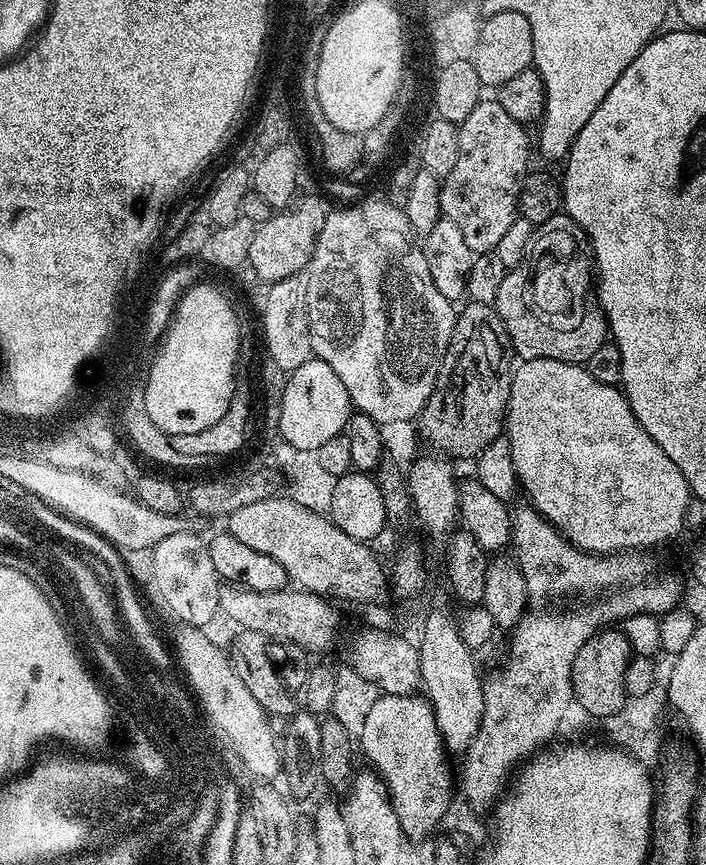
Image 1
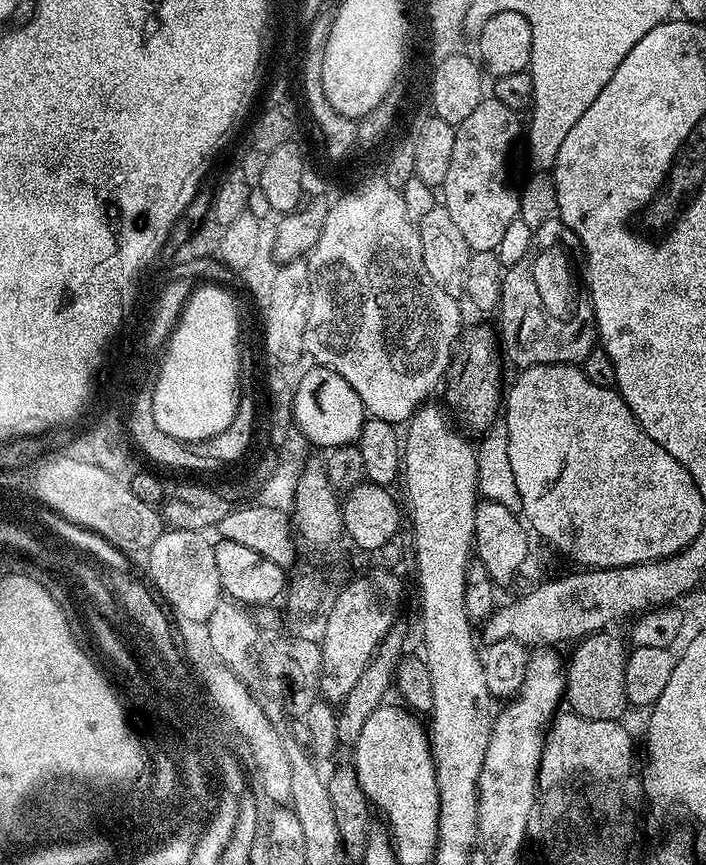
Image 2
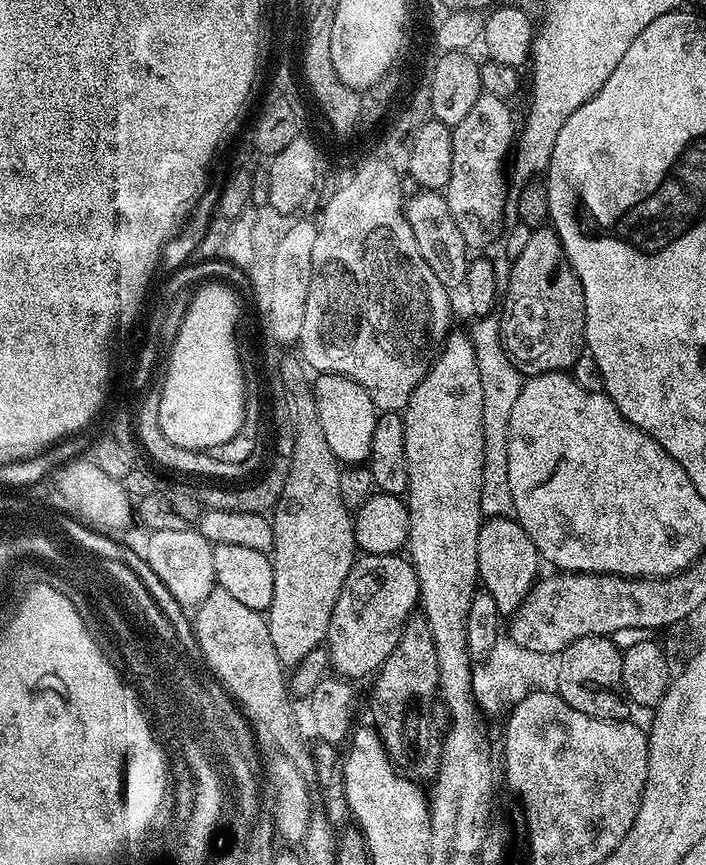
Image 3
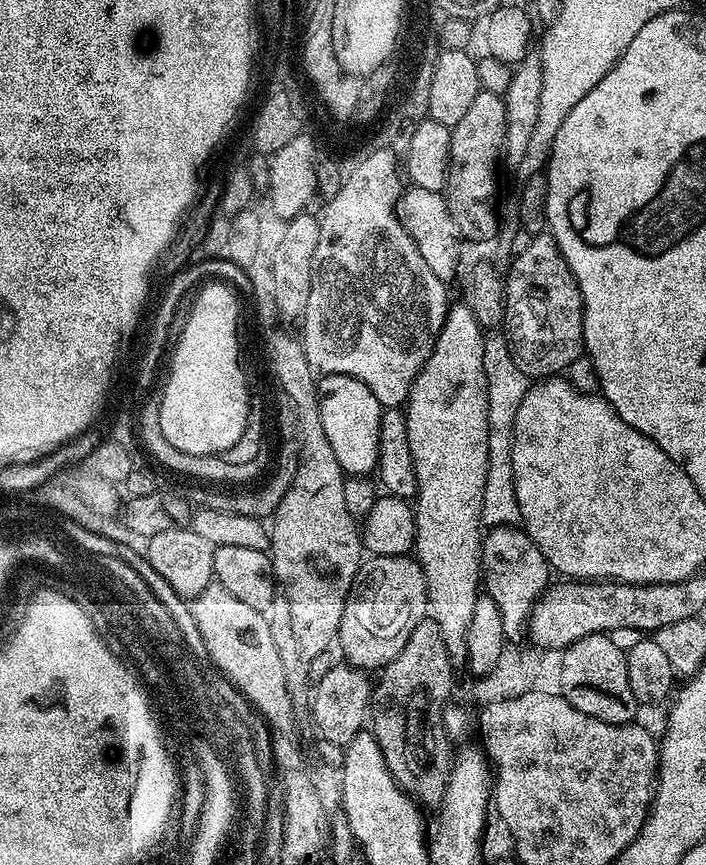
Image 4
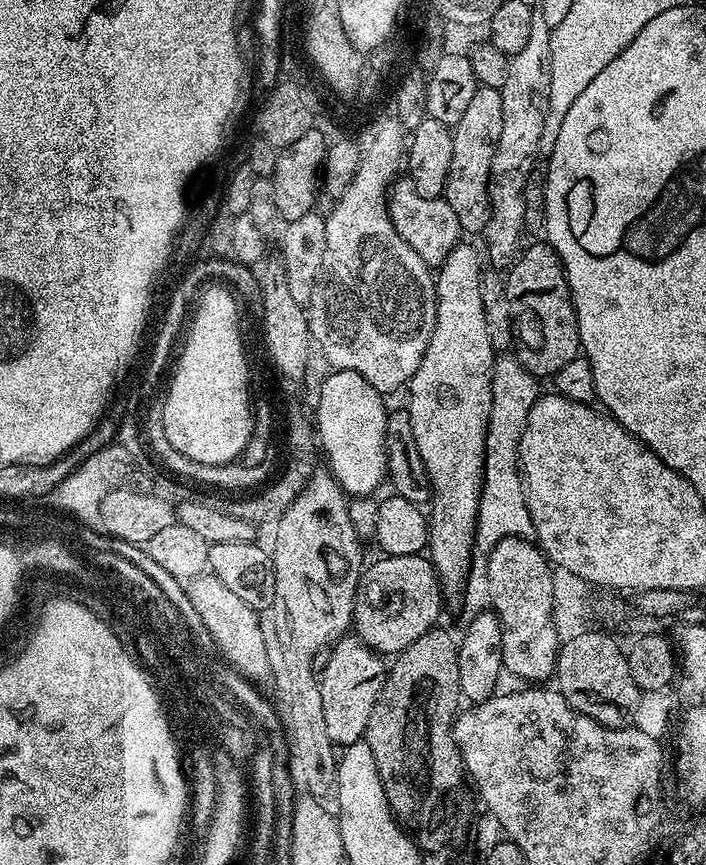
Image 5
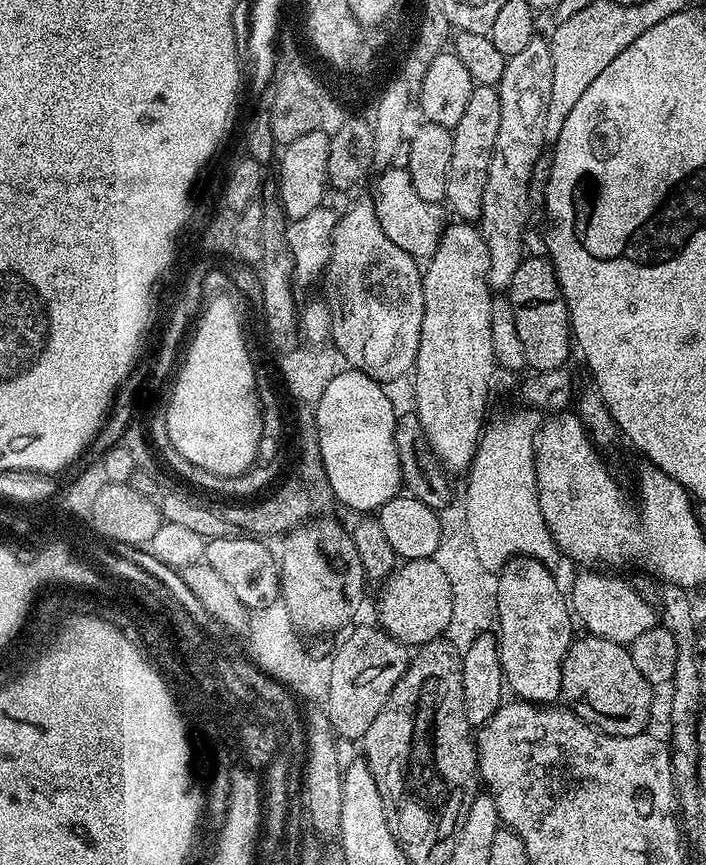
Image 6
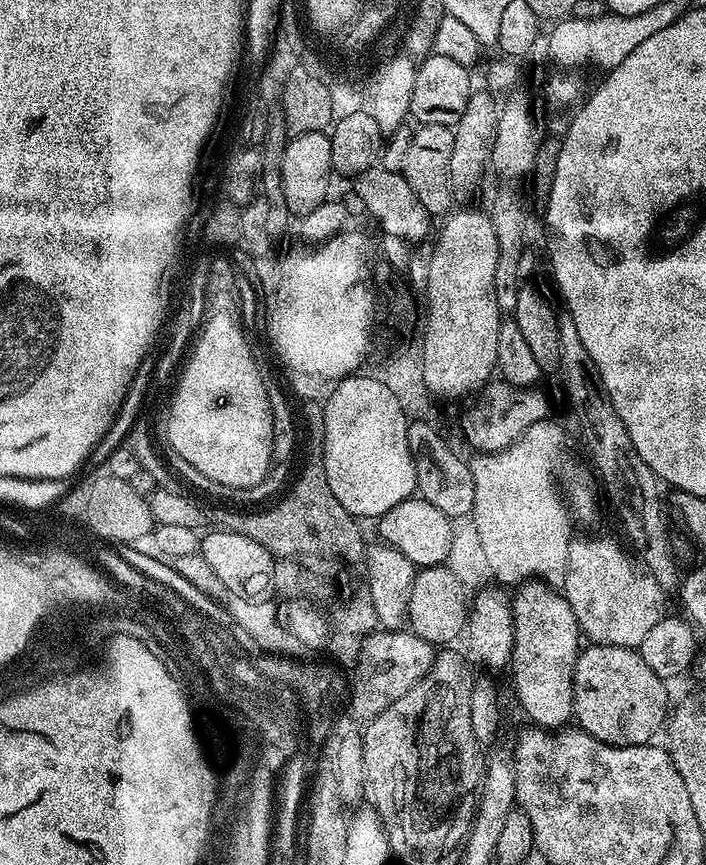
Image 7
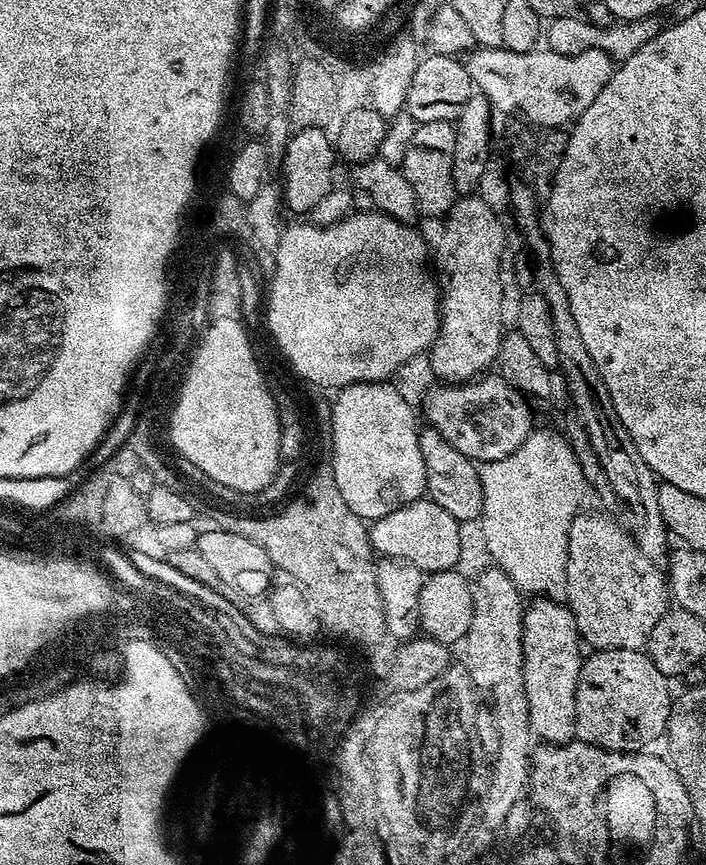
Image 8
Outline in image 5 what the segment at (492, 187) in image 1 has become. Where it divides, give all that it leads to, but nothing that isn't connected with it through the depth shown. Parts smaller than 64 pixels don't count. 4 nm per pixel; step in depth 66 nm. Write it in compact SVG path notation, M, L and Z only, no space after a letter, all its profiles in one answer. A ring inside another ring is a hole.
M477 87L474 98L466 105L462 118L452 128L454 154L450 154L450 170L442 199L450 202L450 207L458 218L465 233L483 233L490 216L490 194L487 182L490 178L491 156L502 133L502 94L498 88Z

